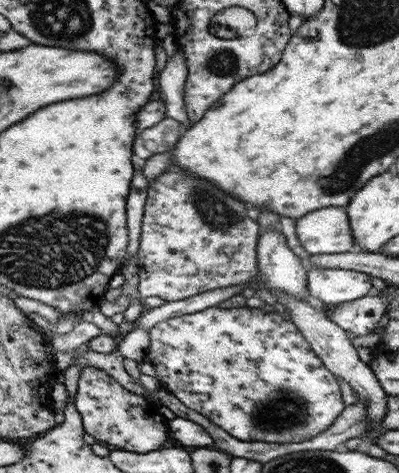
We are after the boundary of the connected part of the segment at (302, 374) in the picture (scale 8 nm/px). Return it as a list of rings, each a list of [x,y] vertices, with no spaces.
[[[213,306],[197,313],[185,314],[174,318],[165,319],[149,329],[150,345],[146,350],[145,361],[155,368],[161,387],[171,395],[174,395],[187,406],[201,415],[207,417],[224,429],[229,435],[241,441],[264,441],[267,443],[299,443],[324,432],[333,425],[339,414],[345,409],[345,402],[341,396],[339,382],[324,365],[317,355],[311,350],[310,344],[304,339],[304,335],[289,318],[288,314],[278,312],[264,312],[261,308],[242,306],[238,308],[224,309]]]

